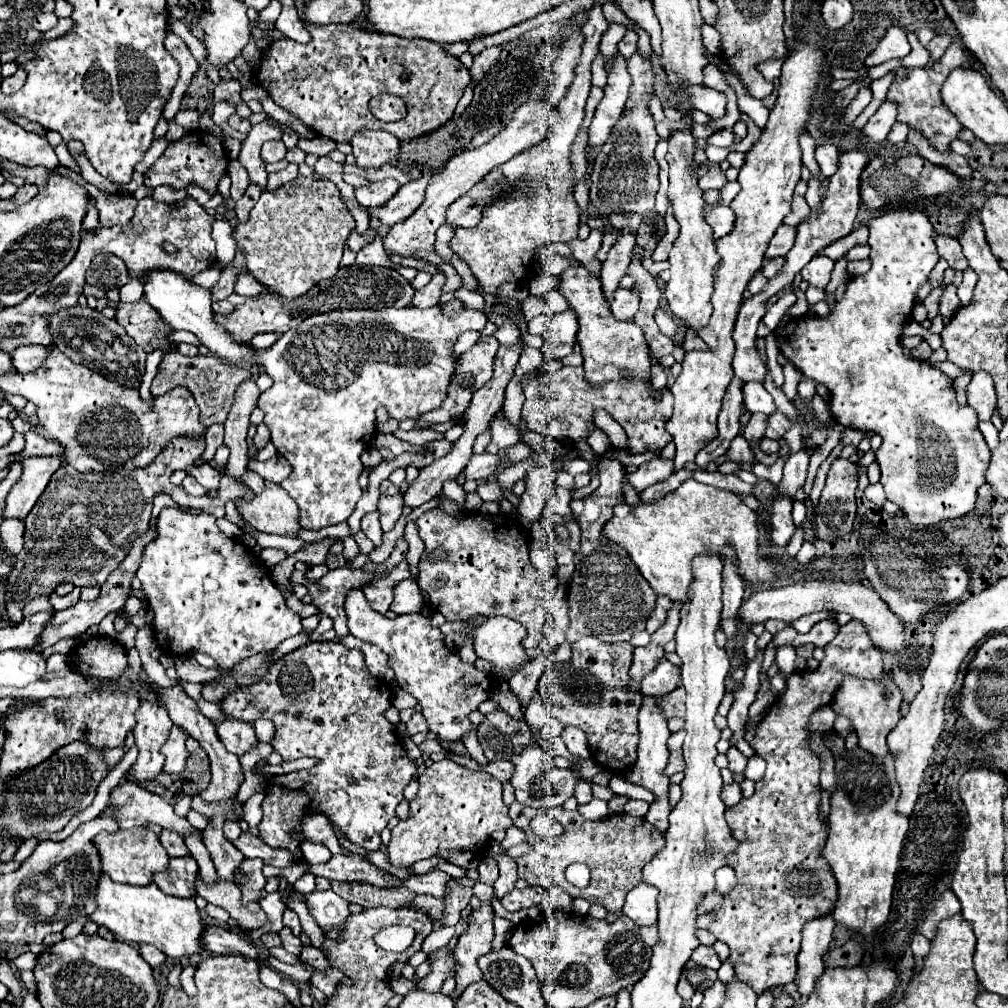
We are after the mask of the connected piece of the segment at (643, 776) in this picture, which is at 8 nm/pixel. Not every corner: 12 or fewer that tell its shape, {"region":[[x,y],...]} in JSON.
{"region":[[654,696],[640,708],[638,760],[624,774],[654,794],[646,820],[660,832],[670,814],[670,730]]}

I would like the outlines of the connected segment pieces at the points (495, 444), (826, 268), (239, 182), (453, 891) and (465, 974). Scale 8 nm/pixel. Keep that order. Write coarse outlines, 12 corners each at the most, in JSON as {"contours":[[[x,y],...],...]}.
{"contours":[[[506,418],[490,422],[492,440],[488,454],[498,454],[500,464],[508,458],[502,452],[518,444],[520,430]],[[826,256],[812,258],[802,278],[820,290],[826,288],[834,262]],[[236,159],[228,162],[227,173],[234,200],[244,196],[250,184],[246,168]],[[450,882],[446,896],[446,926],[458,922],[474,896],[472,888]],[[482,904],[476,922],[454,950],[458,998],[482,980],[478,958],[492,950],[492,908]]]}

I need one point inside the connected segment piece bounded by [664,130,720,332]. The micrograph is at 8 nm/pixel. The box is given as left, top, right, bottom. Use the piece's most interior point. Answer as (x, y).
(692, 260)

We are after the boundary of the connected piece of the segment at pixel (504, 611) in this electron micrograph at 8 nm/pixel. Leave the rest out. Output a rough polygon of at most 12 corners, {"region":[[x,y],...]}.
{"region":[[516,518],[416,520],[446,620],[510,616],[540,644],[544,576]]}

